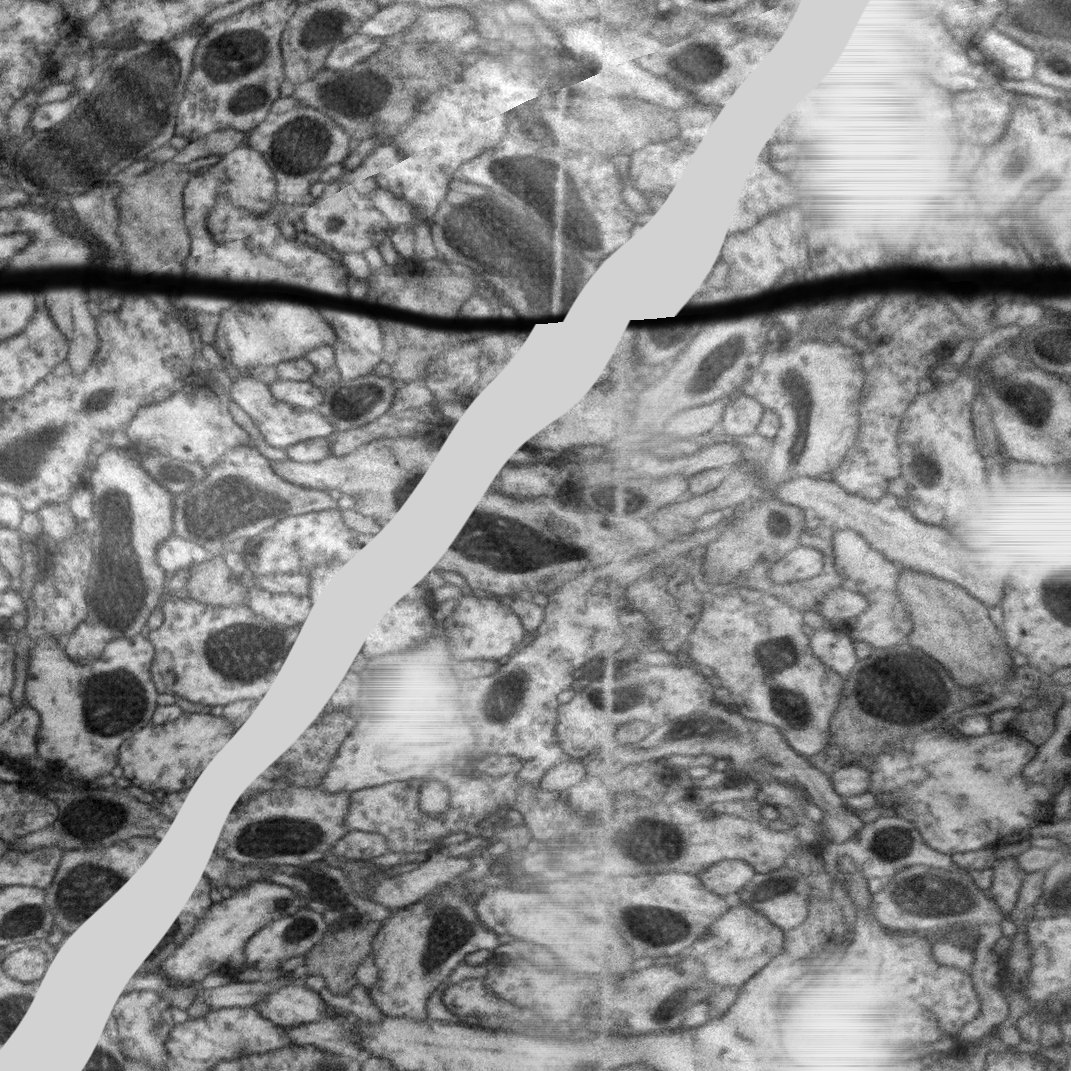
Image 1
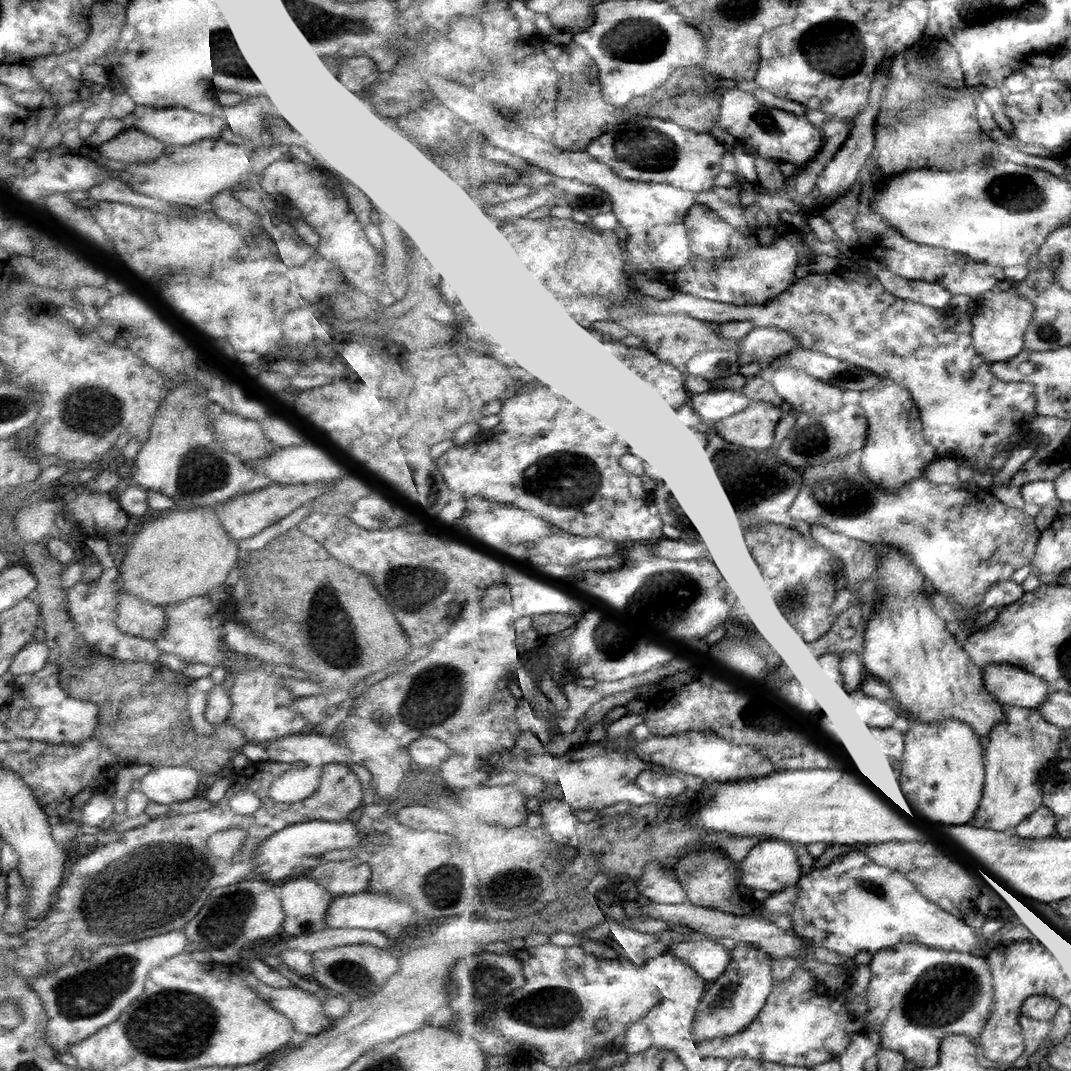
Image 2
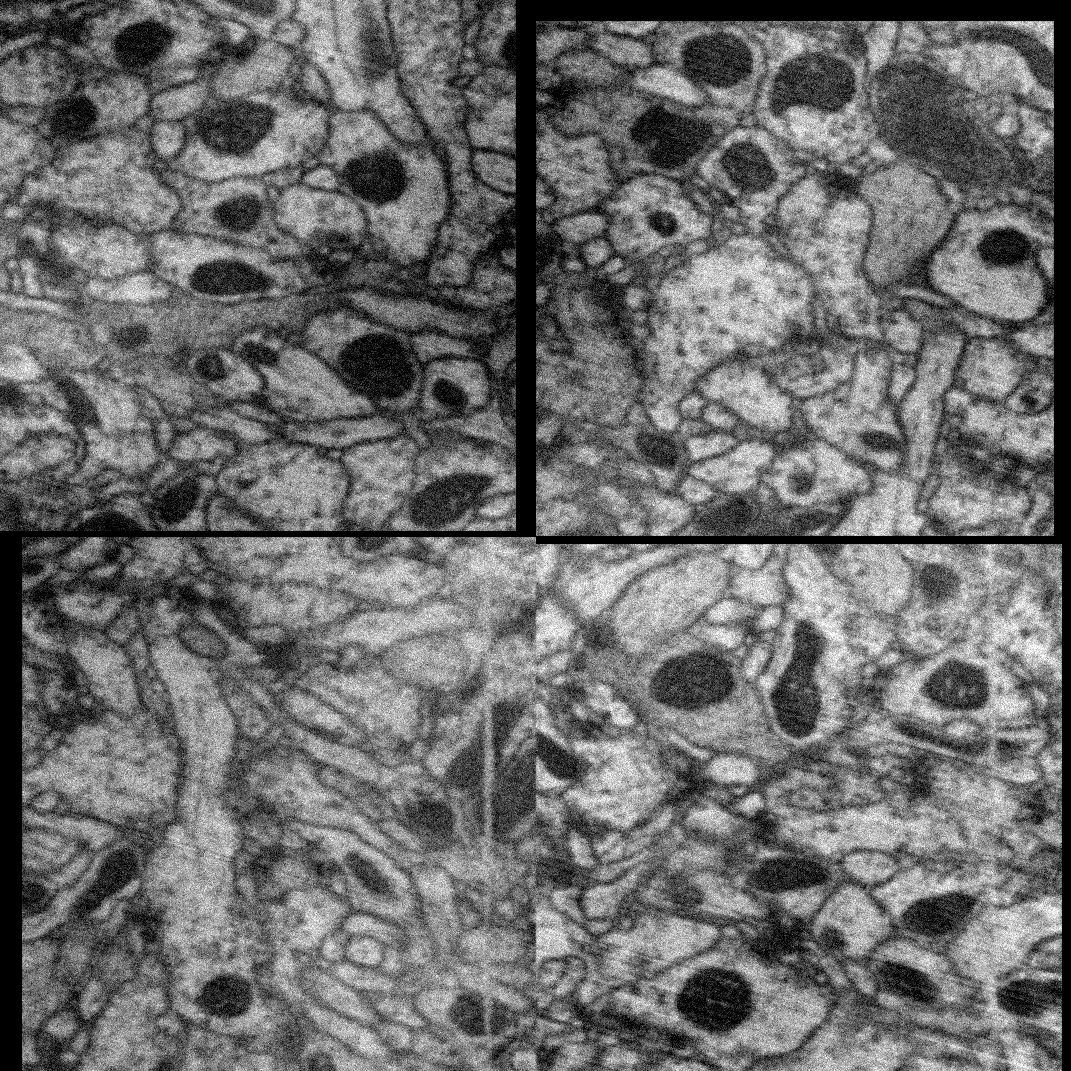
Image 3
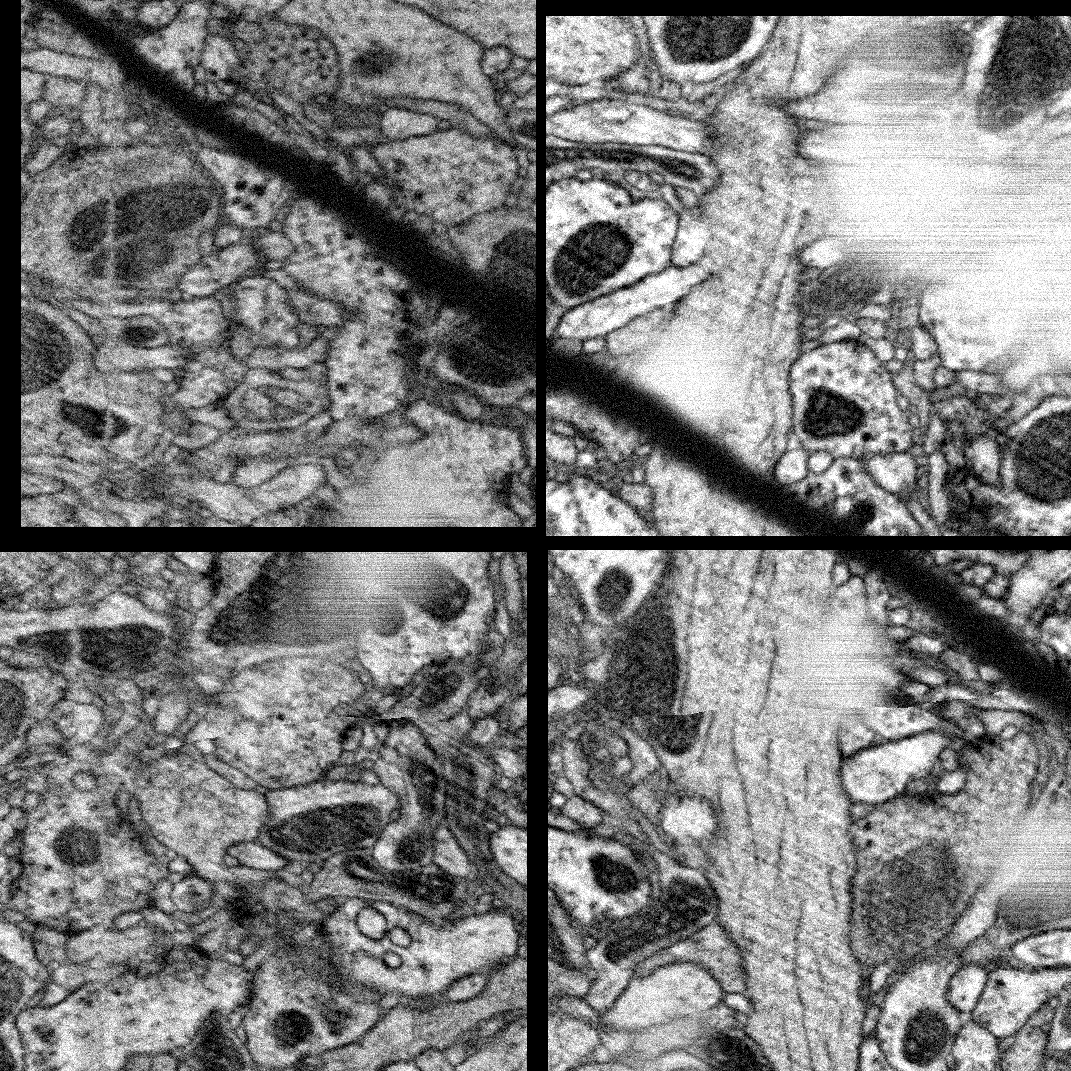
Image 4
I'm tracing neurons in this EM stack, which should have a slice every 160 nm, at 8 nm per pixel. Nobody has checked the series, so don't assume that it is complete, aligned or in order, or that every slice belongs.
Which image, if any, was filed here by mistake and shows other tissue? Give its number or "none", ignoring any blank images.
4

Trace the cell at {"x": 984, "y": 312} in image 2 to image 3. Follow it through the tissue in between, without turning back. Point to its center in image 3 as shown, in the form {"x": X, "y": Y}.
{"x": 992, "y": 369}

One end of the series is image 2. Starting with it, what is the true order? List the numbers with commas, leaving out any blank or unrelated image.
2, 3, 1

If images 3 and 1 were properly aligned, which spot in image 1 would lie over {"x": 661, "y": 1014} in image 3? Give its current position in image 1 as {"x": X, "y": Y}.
{"x": 935, "y": 1024}

